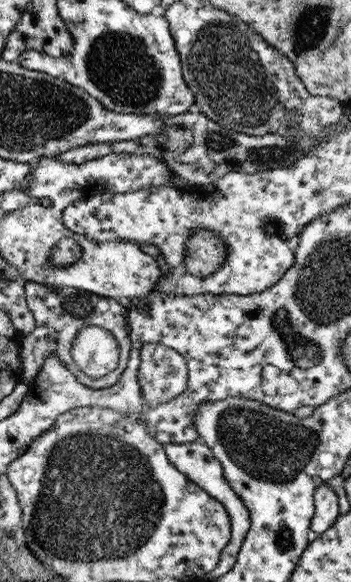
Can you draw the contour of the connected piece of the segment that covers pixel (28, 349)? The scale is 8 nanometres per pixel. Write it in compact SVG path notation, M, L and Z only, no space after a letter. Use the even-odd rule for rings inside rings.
M26 281L23 284L25 288L25 296L29 310L35 319L35 329L25 335L22 340L22 366L24 366L23 383L30 385L34 382L34 378L38 376L38 372L44 366L44 360L50 354L56 354L60 358L60 362L70 370L70 373L76 376L77 381L84 388L88 389L104 389L118 382L120 375L124 372L126 364L128 364L128 356L130 356L130 325L128 325L129 310L126 308L124 301L115 298L106 298L102 295L92 294L86 290L78 290L78 288L62 288L62 290L52 290L46 284L40 284L34 281ZM86 325L100 326L106 328L114 335L114 339L118 341L119 360L118 366L114 368L112 373L105 374L100 378L92 378L88 374L84 374L76 362L72 358L72 347L76 341L76 335L82 327Z

